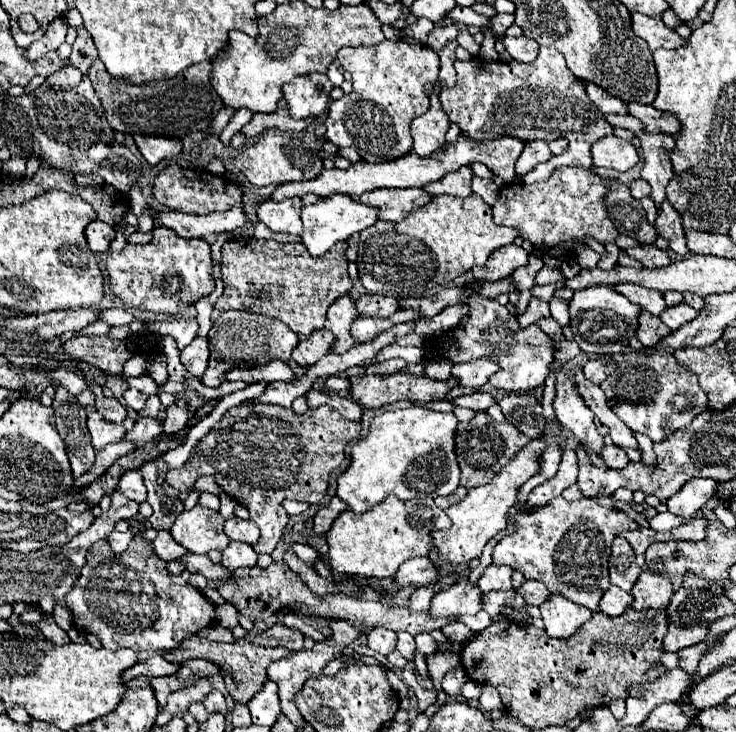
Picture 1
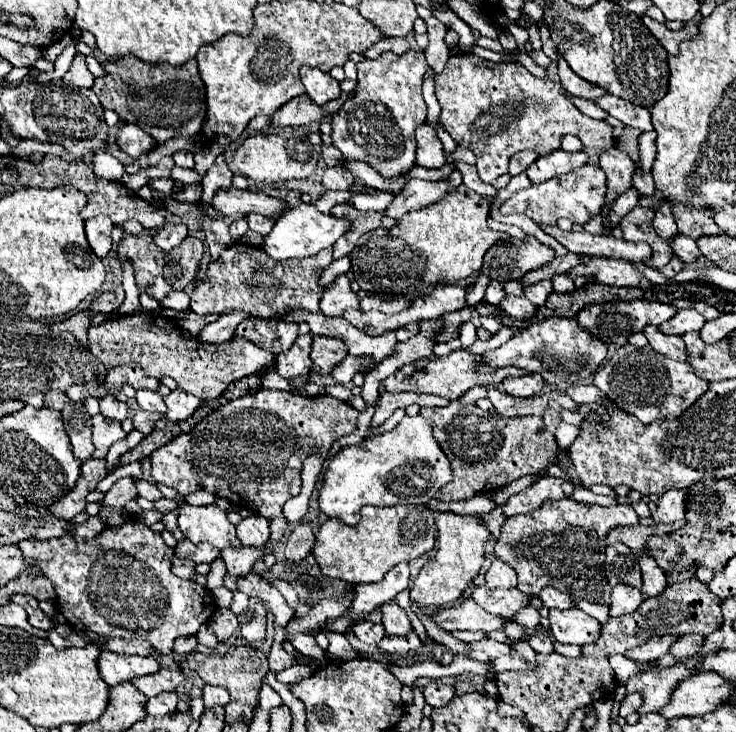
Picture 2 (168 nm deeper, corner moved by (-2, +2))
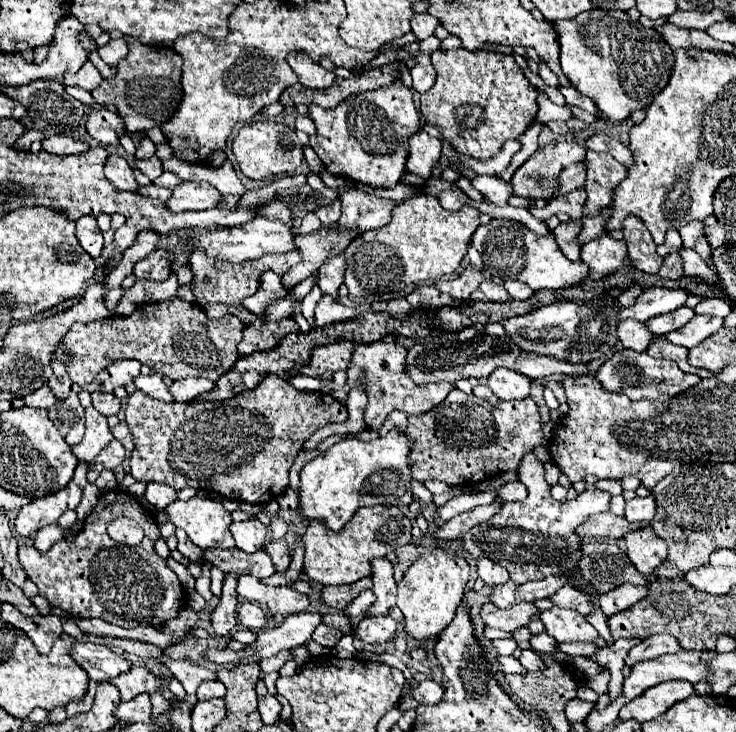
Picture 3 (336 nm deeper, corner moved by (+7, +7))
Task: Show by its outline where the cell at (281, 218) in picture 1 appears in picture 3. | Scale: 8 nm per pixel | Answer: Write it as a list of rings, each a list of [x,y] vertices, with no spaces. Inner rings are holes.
[[[181,181],[175,189],[165,207],[173,213],[181,211],[205,211],[217,207],[221,201],[221,193],[209,185],[209,183],[197,183],[197,181]]]

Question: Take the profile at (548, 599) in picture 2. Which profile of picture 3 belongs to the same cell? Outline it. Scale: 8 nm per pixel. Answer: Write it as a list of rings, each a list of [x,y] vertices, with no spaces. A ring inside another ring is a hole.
[[[561,587],[551,599],[557,603],[557,607],[575,609],[575,611],[579,611],[583,617],[587,617],[587,615],[591,615],[591,613],[595,611],[593,601],[591,601],[585,593],[581,593],[579,589],[573,589],[573,587]]]

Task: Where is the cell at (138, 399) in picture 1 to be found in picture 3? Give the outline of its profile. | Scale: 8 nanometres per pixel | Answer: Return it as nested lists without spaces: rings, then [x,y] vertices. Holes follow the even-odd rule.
[[[149,373],[149,375],[137,375],[135,377],[135,387],[149,397],[155,397],[165,403],[173,403],[173,395],[169,393],[169,387],[163,383],[159,373]]]

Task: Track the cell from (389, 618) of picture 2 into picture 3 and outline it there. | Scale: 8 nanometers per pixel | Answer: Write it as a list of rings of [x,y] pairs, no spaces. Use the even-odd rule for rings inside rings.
[[[373,559],[373,591],[377,601],[369,607],[369,615],[387,615],[391,607],[395,607],[397,583],[393,579],[393,565],[389,559]]]

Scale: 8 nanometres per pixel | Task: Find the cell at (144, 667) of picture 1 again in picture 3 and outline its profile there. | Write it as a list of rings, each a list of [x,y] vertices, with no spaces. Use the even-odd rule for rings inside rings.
[[[75,643],[71,647],[71,655],[75,663],[79,663],[79,667],[95,681],[111,681],[131,667],[125,657],[113,653],[105,645]]]

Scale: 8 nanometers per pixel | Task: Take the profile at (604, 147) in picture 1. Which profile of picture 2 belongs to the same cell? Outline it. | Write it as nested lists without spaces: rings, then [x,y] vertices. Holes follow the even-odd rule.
[[[612,146],[610,150],[604,150],[600,154],[600,166],[608,176],[608,202],[612,202],[618,194],[626,192],[632,186],[632,172],[634,172],[634,162],[630,156]]]

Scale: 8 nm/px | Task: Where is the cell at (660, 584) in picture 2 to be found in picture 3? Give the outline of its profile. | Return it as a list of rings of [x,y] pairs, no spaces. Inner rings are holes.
[[[643,527],[639,531],[631,531],[623,535],[627,545],[627,555],[633,561],[633,565],[649,577],[655,567],[659,567],[667,557],[667,543],[655,535],[653,527]]]

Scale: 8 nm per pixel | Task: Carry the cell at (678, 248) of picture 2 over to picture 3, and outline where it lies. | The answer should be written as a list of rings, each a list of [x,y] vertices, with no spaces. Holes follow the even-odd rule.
[[[683,247],[681,249],[681,257],[683,257],[683,267],[685,267],[685,275],[687,277],[703,279],[705,283],[711,283],[711,285],[717,285],[719,283],[717,273],[697,253],[693,253],[691,249]]]

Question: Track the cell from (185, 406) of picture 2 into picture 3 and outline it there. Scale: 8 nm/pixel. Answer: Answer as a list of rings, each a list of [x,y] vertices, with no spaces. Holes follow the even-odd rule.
[[[189,377],[189,379],[181,379],[181,381],[175,381],[169,389],[175,397],[177,403],[189,403],[193,399],[197,399],[201,393],[207,393],[207,391],[213,391],[215,383],[211,379],[205,379],[205,377]]]

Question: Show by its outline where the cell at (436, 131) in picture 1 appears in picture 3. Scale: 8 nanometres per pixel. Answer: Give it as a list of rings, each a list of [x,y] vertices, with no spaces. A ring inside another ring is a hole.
[[[423,129],[417,131],[409,139],[409,157],[407,157],[407,171],[415,173],[421,179],[429,179],[433,165],[441,157],[441,141],[431,137]]]

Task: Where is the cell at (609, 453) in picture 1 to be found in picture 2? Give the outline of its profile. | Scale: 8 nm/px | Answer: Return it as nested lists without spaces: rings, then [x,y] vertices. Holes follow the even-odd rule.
[[[560,422],[558,430],[556,430],[556,442],[560,448],[568,448],[578,436],[580,436],[582,428],[580,426],[570,426],[566,422]]]

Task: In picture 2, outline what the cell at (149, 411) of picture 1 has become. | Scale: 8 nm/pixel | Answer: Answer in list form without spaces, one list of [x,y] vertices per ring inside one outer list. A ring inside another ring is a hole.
[[[138,410],[138,412],[134,414],[132,422],[134,422],[134,428],[136,428],[136,430],[140,430],[140,432],[144,432],[144,434],[150,434],[150,432],[154,430],[156,422],[158,422],[158,420],[162,420],[162,418],[164,418],[164,414],[160,414],[160,412],[146,412],[146,410]]]

